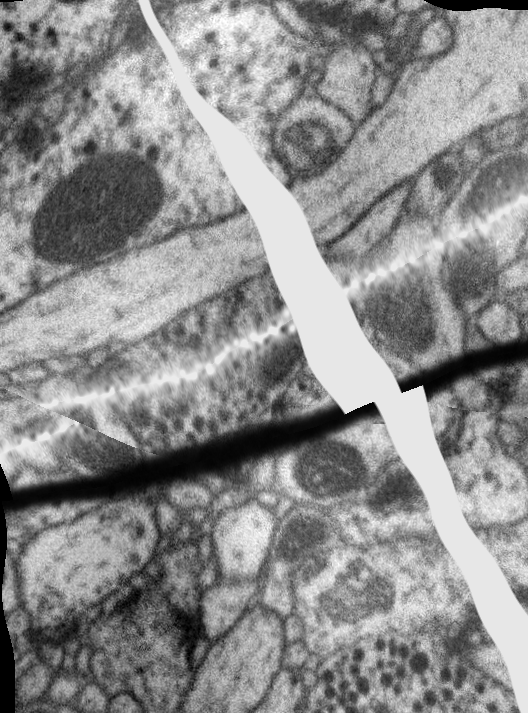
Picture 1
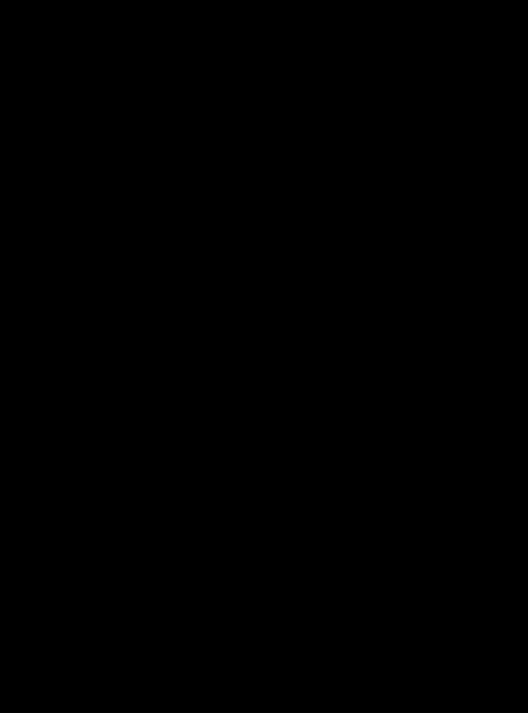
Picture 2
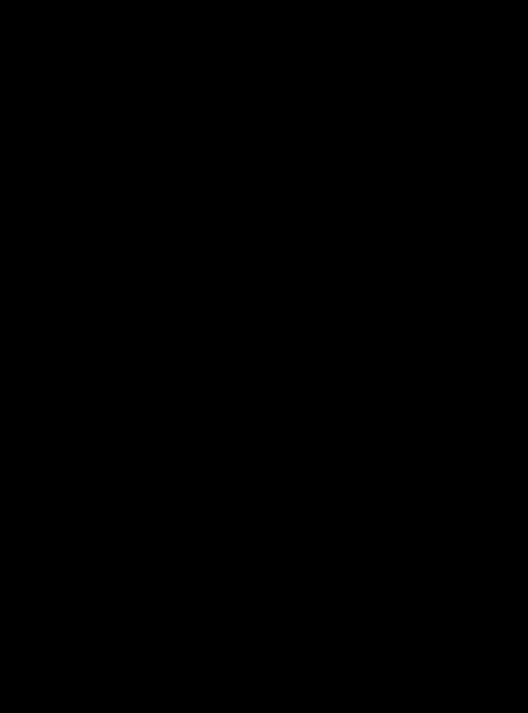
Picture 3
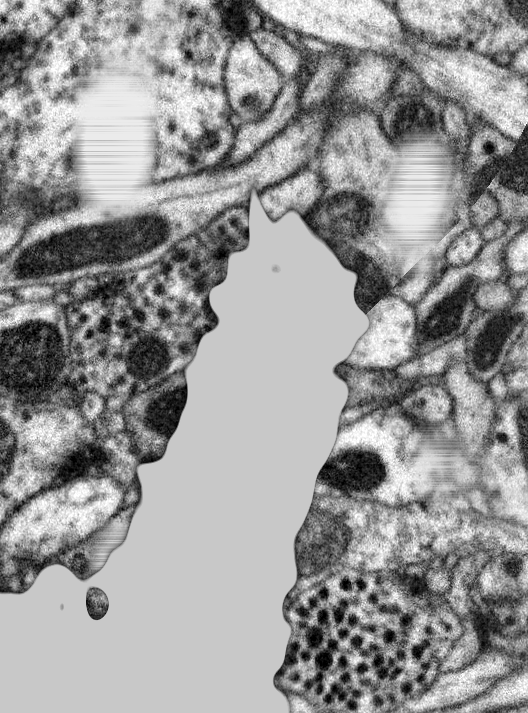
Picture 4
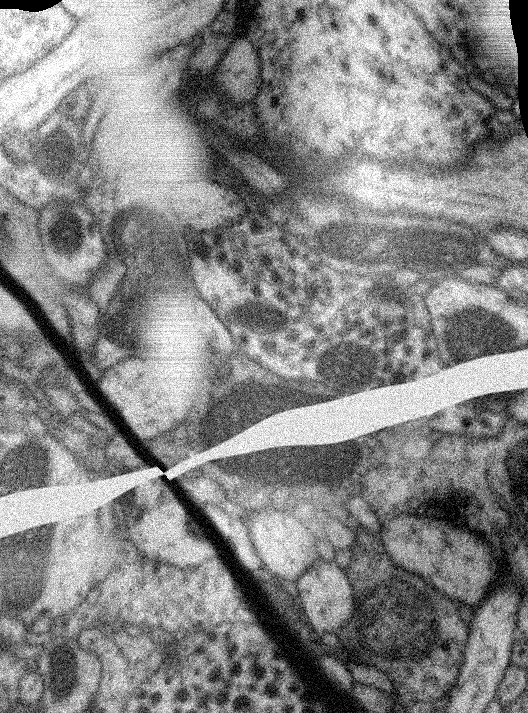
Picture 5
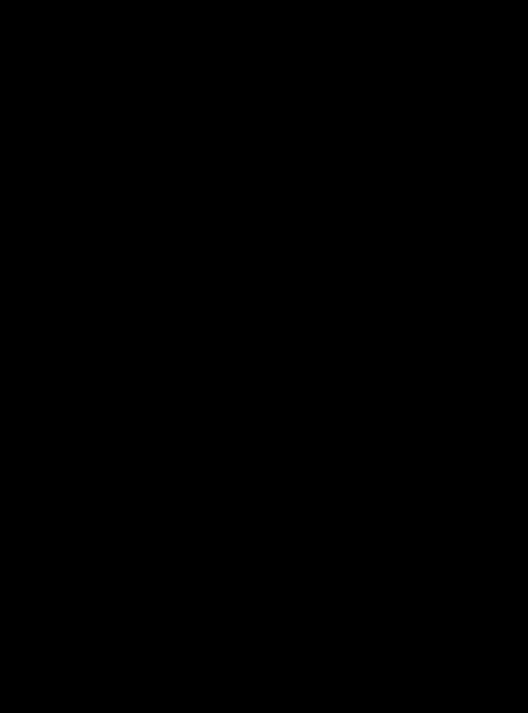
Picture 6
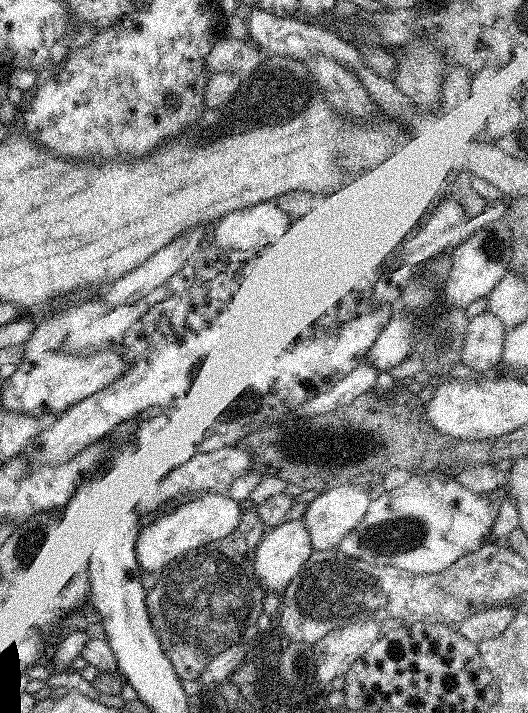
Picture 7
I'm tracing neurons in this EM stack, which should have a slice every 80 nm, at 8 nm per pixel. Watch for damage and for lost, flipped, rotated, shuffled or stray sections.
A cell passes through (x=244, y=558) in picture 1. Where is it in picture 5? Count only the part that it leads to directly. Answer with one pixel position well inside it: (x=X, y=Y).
(x=284, y=546)

